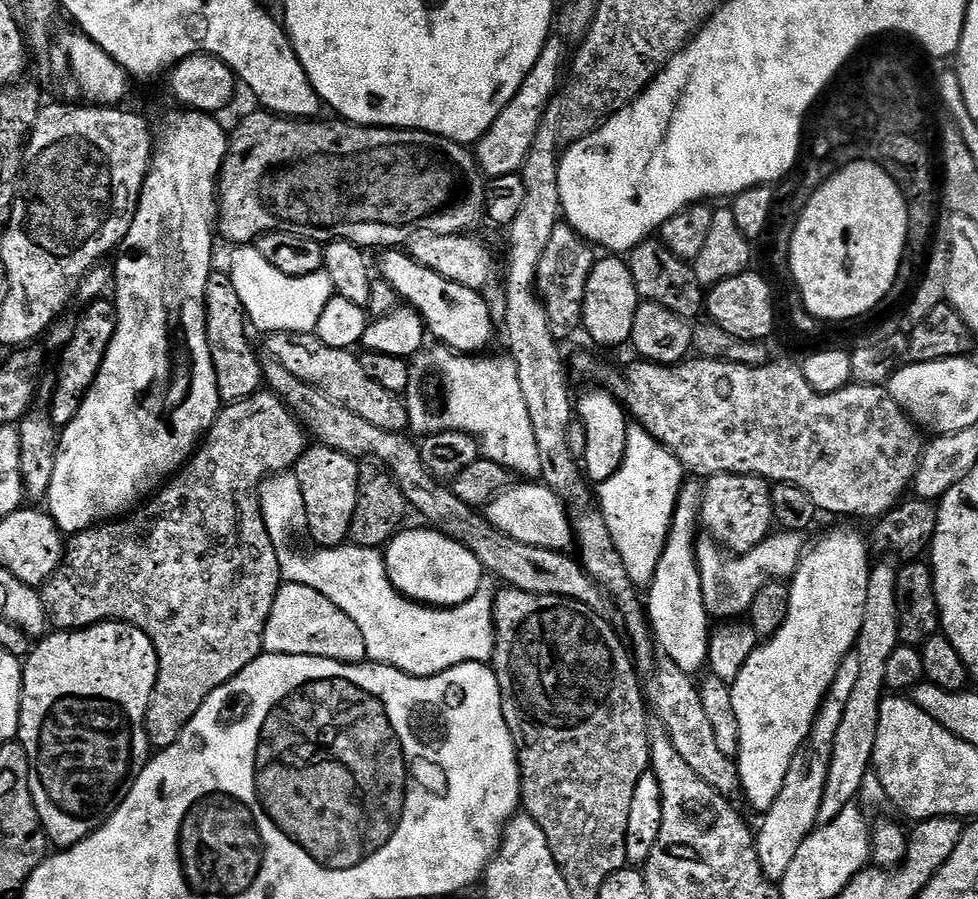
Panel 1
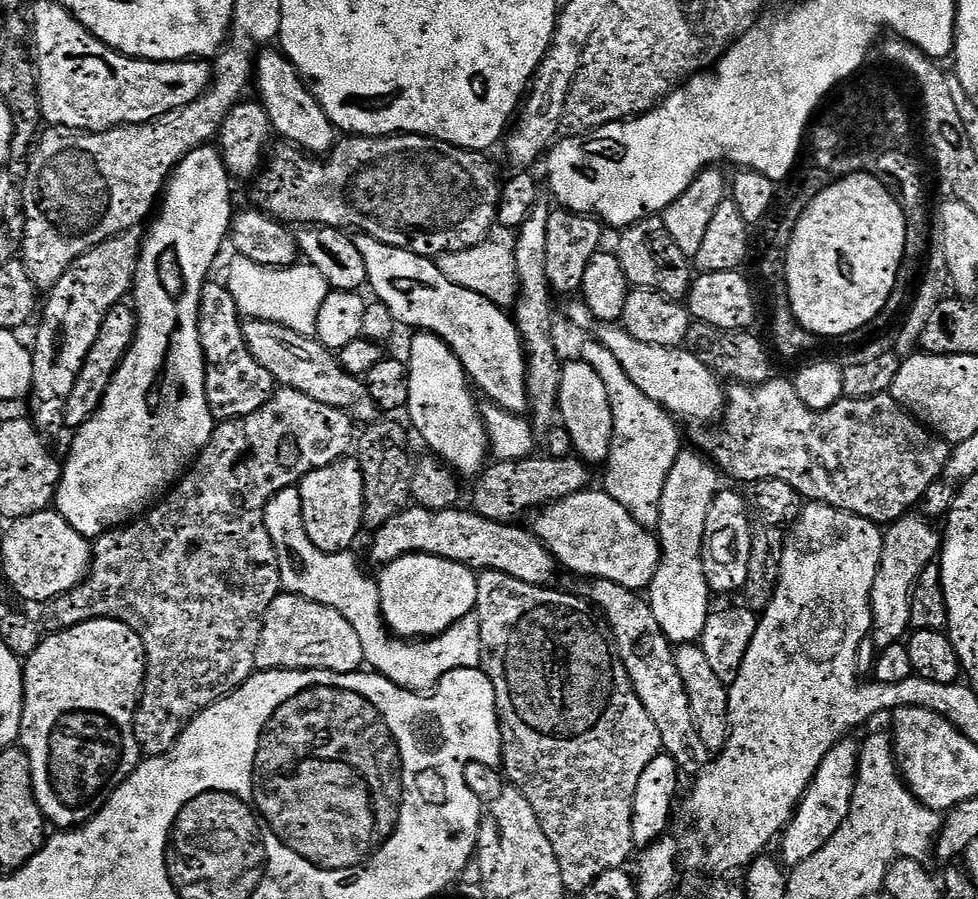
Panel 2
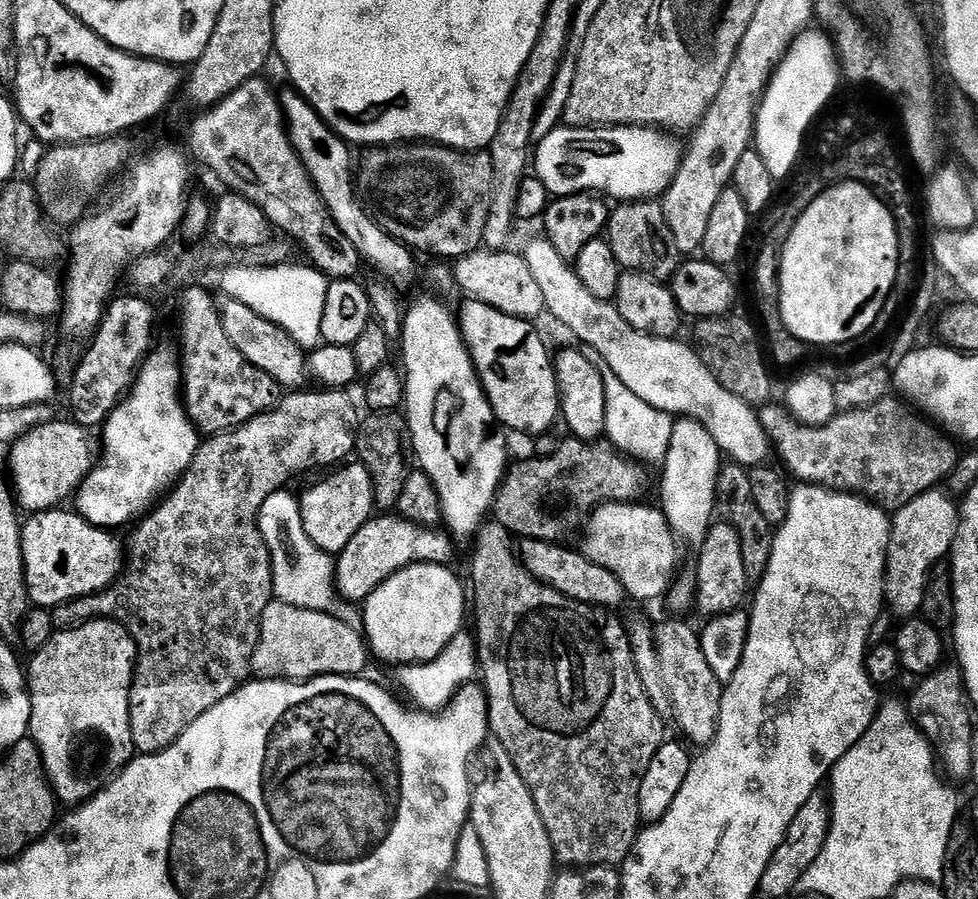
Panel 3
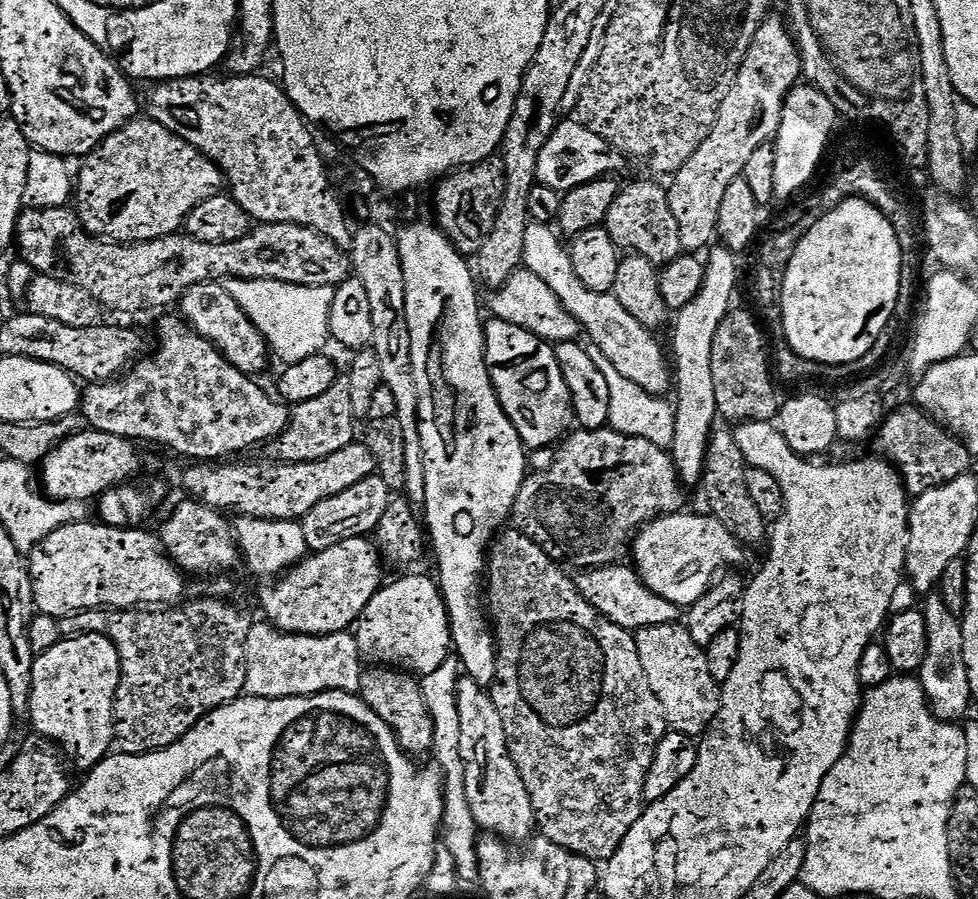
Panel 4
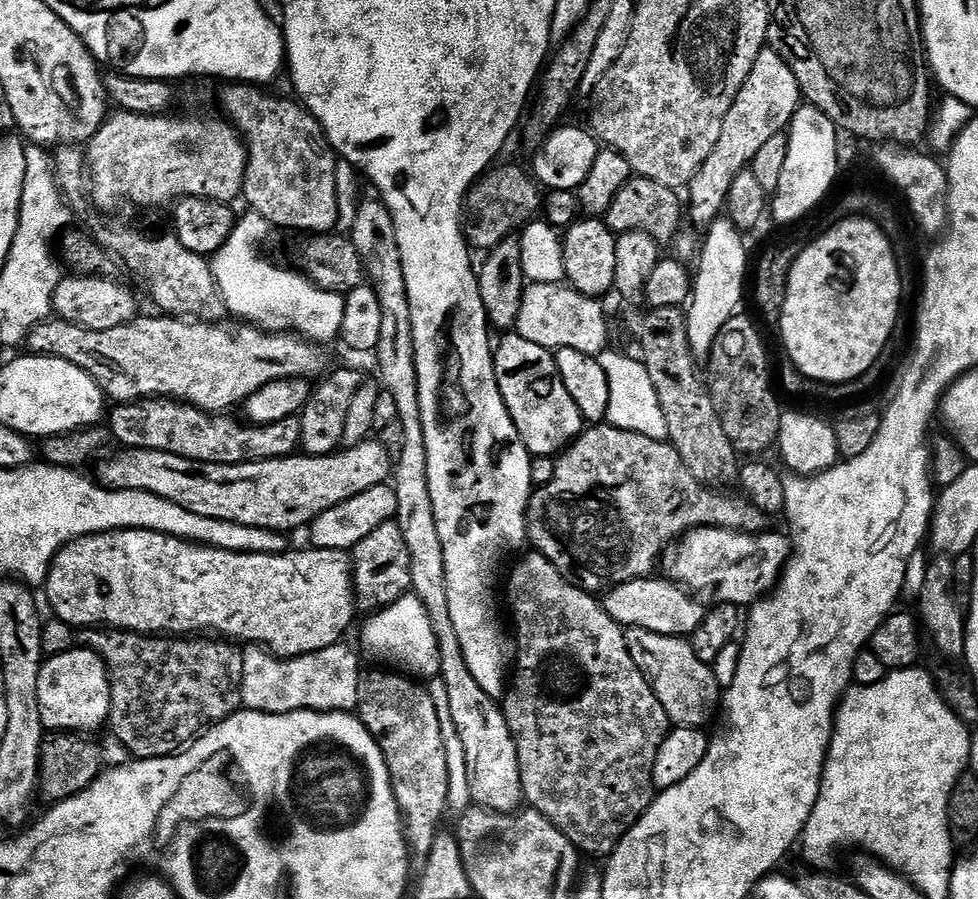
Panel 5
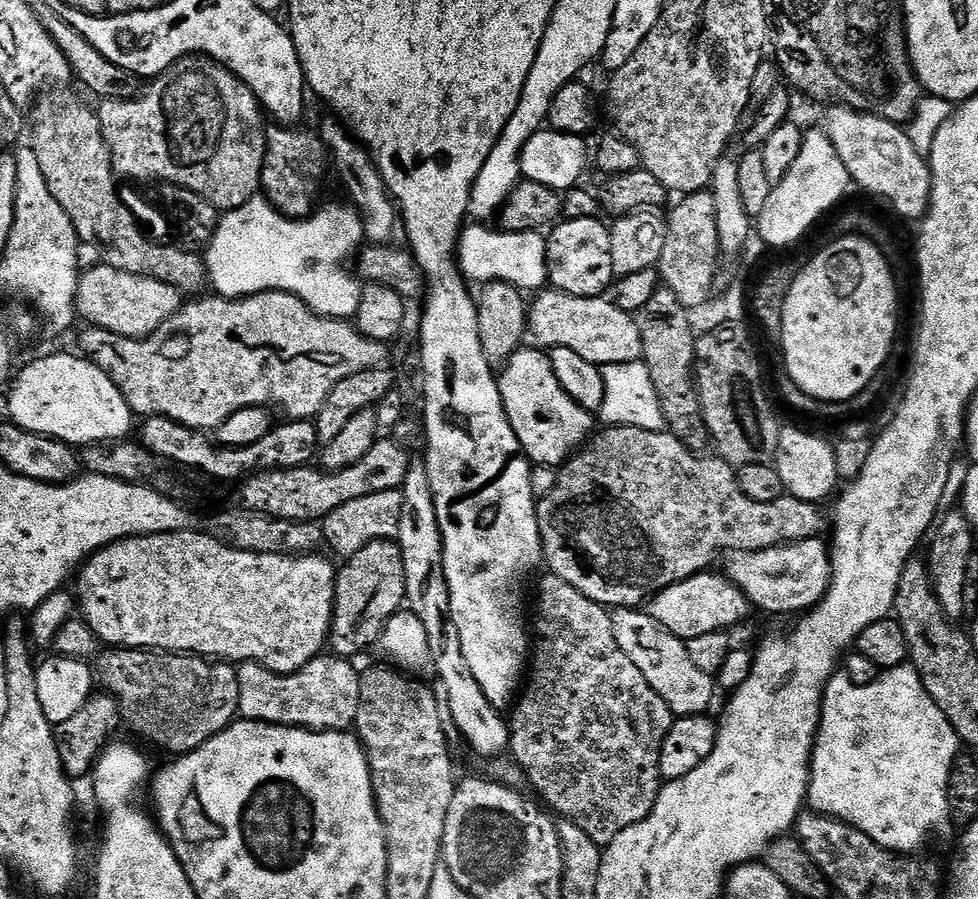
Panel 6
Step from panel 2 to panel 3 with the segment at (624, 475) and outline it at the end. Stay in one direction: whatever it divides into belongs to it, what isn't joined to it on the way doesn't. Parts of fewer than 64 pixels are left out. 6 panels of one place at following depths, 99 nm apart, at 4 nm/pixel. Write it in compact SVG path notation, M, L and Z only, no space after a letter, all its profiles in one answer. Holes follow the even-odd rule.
M589 347L583 349L583 354L595 368L600 369L600 377L604 380L604 431L607 443L611 444L617 452L631 456L637 462L659 465L670 446L673 417L642 402L638 394L630 394L630 390L622 386L622 378L618 378L614 370L610 370L610 366L604 364L602 354Z

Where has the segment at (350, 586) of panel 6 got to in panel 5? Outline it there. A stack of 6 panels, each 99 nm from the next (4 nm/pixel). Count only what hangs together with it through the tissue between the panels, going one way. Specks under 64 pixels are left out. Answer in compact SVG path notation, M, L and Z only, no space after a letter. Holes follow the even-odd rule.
M390 519L378 530L373 530L351 549L352 557L352 589L356 592L356 606L361 613L371 614L380 612L386 606L398 602L398 598L409 595L412 587L412 575L410 574L410 550L406 548L406 538L402 536L402 530L395 519Z

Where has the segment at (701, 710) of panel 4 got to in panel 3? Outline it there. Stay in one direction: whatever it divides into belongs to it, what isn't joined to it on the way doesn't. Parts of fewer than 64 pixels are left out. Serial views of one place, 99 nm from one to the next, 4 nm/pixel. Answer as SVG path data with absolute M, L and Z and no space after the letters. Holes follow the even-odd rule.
M668 620L654 632L656 641L656 662L658 676L664 679L664 688L672 699L672 708L676 711L676 720L680 723L680 732L689 745L703 746L712 741L716 720L720 716L720 698L722 684L710 670L697 629L683 624L680 620Z

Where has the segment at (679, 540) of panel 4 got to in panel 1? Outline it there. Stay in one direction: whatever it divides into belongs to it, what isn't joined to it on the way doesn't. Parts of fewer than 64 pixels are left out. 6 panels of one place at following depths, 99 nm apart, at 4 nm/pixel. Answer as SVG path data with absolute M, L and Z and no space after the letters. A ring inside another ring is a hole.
M543 482L516 483L503 488L489 504L483 506L483 517L502 534L514 538L514 542L526 542L526 546L549 548L552 552L571 549L574 544L574 537L570 512L554 494L554 490L550 490Z

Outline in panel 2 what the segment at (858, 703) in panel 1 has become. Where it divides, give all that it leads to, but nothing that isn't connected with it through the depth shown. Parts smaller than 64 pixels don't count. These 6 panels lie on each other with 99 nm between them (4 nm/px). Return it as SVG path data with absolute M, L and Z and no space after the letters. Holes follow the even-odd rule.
M909 514L887 525L882 558L878 574L874 578L874 590L870 594L872 606L870 640L871 643L877 644L877 649L901 643L909 635L913 627L912 605L916 583L922 570L926 570L926 566L939 557L941 547L942 536L937 525L923 515ZM845 738L832 747L826 758L822 758L822 766L818 766L810 786L800 799L800 805L796 807L796 813L782 833L782 841L784 840L782 860L785 865L795 866L806 862L806 858L814 858L814 854L818 854L818 850L822 850L822 846L826 846L826 842L830 842L830 838L838 834L838 826L846 822L846 814L850 814L856 789L860 746L859 739Z

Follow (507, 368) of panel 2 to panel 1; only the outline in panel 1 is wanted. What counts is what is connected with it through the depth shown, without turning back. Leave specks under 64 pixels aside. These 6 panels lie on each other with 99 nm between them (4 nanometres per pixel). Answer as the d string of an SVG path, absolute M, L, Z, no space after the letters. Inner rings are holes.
M392 250L381 256L384 257L380 260L380 268L378 264L379 275L394 288L407 307L414 309L423 318L424 327L430 333L431 339L433 336L434 339L441 340L445 349L456 354L480 354L487 349L484 347L492 340L492 312L477 289L458 286L458 282L450 282L442 278L442 274L434 274L434 270L419 264L407 251Z

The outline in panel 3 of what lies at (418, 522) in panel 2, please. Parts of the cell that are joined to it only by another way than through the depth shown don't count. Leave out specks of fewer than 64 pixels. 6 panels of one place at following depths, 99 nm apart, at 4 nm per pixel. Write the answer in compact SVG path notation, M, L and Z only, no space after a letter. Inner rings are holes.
M380 514L366 522L354 538L338 553L338 563L334 568L334 576L338 581L338 592L348 600L363 602L368 599L382 582L398 574L403 568L412 564L447 565L452 556L453 537L447 531L435 532L432 526L420 522L399 520L396 514ZM524 540L521 545L518 555L525 570L538 582L563 594L567 600L580 606L593 604L596 608L616 608L626 600L626 593L619 578L610 574L610 570L590 562L584 557L583 551L576 549L575 552L574 549L568 548L572 546L550 544L541 540Z

